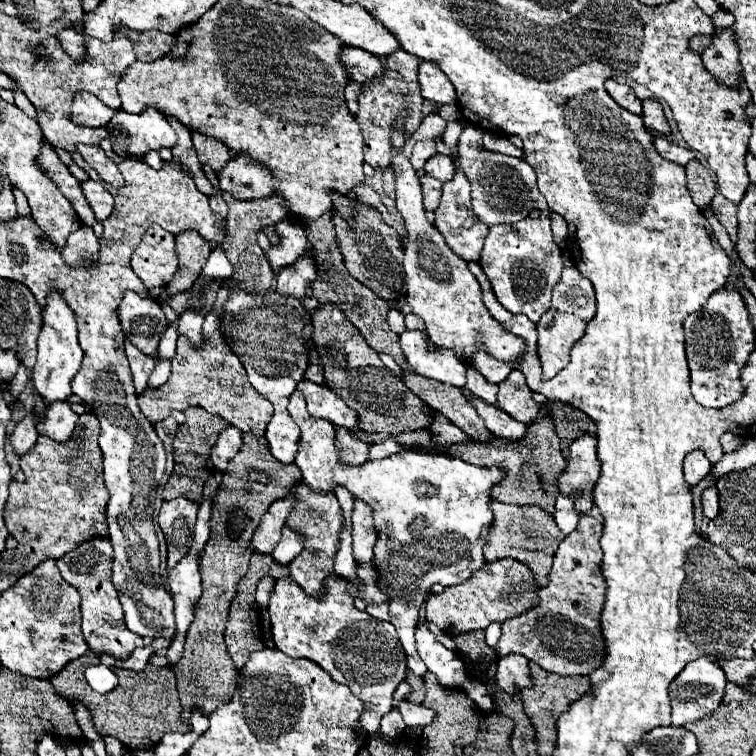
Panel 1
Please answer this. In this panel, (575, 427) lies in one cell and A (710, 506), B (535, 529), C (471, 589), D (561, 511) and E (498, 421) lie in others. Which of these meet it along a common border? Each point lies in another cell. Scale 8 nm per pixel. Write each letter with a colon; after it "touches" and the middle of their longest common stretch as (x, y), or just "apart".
A: apart
B: apart
C: apart
D: apart
E: apart

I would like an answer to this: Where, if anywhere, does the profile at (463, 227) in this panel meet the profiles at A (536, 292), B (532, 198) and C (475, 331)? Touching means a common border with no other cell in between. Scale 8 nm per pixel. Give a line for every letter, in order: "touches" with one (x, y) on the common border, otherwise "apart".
A: touches (483, 244)
B: touches (470, 195)
C: touches (448, 245)

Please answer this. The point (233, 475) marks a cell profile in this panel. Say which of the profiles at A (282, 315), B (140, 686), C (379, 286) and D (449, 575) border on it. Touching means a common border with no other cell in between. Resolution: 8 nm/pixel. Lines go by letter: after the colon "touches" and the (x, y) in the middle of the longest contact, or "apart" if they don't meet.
A: touches (274, 455)
B: touches (178, 695)
C: apart
D: touches (299, 470)

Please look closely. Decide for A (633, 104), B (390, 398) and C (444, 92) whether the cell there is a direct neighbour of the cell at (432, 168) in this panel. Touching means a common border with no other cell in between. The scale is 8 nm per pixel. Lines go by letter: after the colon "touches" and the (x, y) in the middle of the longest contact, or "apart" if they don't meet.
A: apart
B: apart
C: apart

